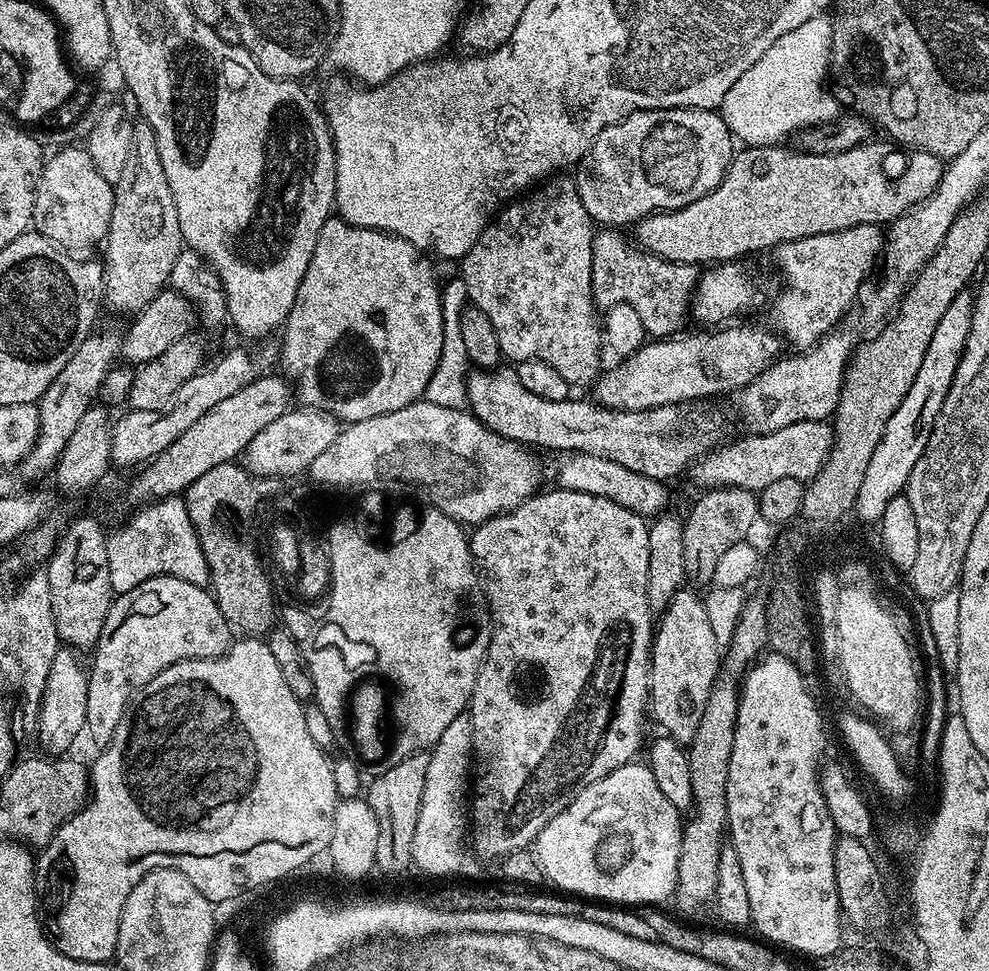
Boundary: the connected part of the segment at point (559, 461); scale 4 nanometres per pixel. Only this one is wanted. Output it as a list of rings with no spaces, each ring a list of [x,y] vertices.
[[[570,452],[560,454],[556,460],[556,484],[557,489],[565,492],[585,492],[602,498],[610,498],[622,506],[626,506],[631,512],[636,512],[645,518],[655,518],[665,511],[668,504],[669,485],[662,480],[646,478],[642,474],[634,474],[634,470],[626,470],[613,460],[598,458],[594,454],[585,452]]]

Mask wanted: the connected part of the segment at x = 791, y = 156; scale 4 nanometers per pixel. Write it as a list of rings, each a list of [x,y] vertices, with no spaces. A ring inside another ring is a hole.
[[[875,140],[850,150],[826,154],[803,150],[795,152],[785,146],[741,147],[733,155],[722,182],[718,182],[710,194],[698,198],[698,202],[675,208],[673,212],[655,212],[636,221],[635,243],[644,251],[661,256],[663,260],[711,266],[739,261],[744,258],[740,256],[748,256],[751,252],[775,249],[776,245],[786,240],[841,232],[862,224],[891,225],[903,212],[908,212],[918,202],[934,194],[946,164],[929,152],[901,150],[895,143]]]

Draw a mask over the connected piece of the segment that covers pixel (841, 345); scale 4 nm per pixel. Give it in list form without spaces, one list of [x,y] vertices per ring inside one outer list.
[[[844,327],[833,328],[814,347],[792,354],[796,356],[785,355],[777,359],[758,378],[740,389],[735,397],[736,408],[749,433],[782,430],[782,426],[794,426],[794,422],[827,421],[835,413],[844,381],[844,367],[861,339],[858,329]]]

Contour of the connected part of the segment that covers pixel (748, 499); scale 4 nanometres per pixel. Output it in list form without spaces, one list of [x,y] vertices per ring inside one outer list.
[[[715,488],[709,489],[700,494],[692,510],[686,515],[683,528],[683,558],[684,573],[689,579],[696,579],[700,582],[709,583],[713,572],[718,566],[718,559],[726,554],[726,550],[747,539],[746,534],[759,519],[759,501],[757,495],[741,488]]]

